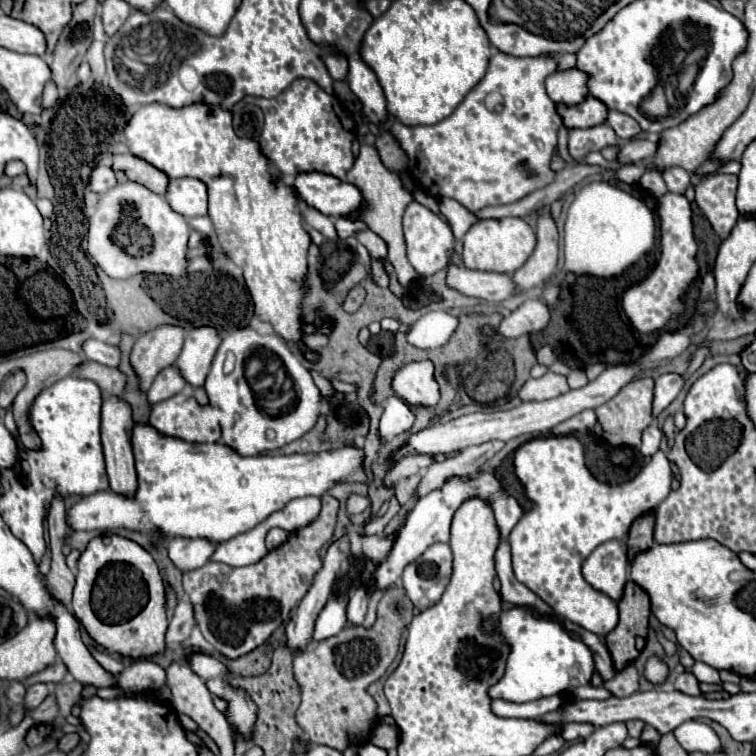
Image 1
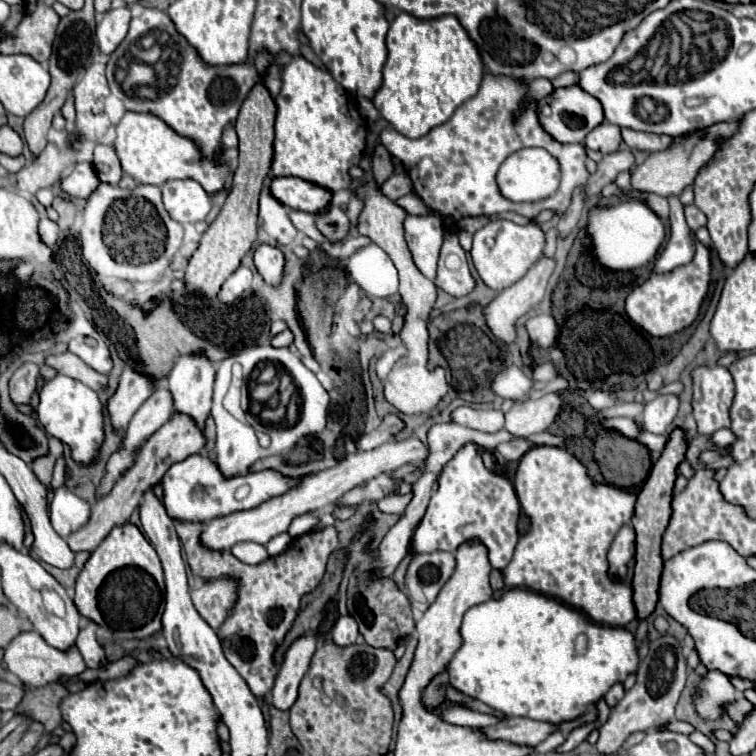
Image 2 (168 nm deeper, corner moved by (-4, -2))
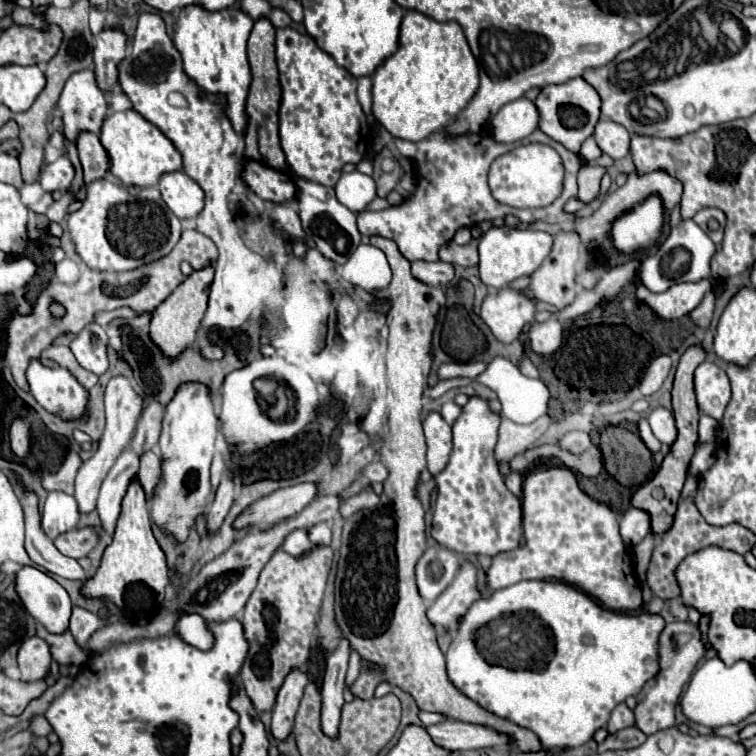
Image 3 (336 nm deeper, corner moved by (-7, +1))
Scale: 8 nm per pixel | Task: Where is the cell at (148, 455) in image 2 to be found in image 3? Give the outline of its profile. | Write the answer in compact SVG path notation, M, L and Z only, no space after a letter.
M82 527L82 529L66 531L64 535L58 535L54 539L54 545L58 547L60 553L80 559L80 557L86 557L98 545L98 537L100 537L98 527Z

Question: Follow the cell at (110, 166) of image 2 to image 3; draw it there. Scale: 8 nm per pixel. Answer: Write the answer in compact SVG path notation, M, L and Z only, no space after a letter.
M80 133L78 141L78 155L84 169L84 183L90 185L96 179L102 179L110 171L110 157L108 151L104 151L100 137L94 133Z

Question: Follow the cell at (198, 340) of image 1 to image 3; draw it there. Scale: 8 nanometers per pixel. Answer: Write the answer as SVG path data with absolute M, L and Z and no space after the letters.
M200 381L182 383L166 405L162 419L162 435L158 443L162 451L162 479L150 501L152 521L180 541L194 529L196 515L204 513L204 503L210 493L210 461L216 451L216 437L218 417L212 405L210 387Z

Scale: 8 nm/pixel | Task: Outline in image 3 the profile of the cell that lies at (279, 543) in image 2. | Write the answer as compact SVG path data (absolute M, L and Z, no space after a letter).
M294 529L292 533L288 533L284 537L280 549L286 551L286 553L290 553L290 555L296 555L296 557L304 555L306 551L310 551L312 543L310 543L310 539L306 535L306 529Z

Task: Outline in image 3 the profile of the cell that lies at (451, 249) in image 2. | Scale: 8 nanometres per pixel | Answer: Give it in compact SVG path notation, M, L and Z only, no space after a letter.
M416 261L416 263L412 263L412 275L416 275L416 279L422 279L426 285L436 287L436 285L448 285L456 273L454 273L452 263Z

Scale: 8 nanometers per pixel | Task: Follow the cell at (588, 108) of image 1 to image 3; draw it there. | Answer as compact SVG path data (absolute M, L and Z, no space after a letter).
M582 77L562 85L546 85L534 103L540 111L540 129L574 153L578 153L580 145L594 133L594 125L600 119L600 95Z

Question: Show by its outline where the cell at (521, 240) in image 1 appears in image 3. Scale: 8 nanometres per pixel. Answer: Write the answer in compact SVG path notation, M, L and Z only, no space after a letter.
M492 225L482 235L482 239L478 243L478 253L480 253L478 271L480 271L480 279L482 279L484 285L488 285L492 289L506 287L514 279L534 273L542 265L542 261L550 253L550 249L552 249L552 235L546 233L546 231L514 229L514 227L508 227L508 225L502 225L502 227L494 227Z

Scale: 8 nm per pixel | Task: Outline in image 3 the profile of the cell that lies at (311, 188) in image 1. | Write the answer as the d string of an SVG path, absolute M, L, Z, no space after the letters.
M246 163L240 177L258 197L272 203L288 203L298 195L296 181L290 175L260 163Z

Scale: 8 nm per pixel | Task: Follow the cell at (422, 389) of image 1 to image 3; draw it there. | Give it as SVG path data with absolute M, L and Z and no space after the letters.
M370 237L370 243L374 247L380 247L390 261L392 267L392 283L388 291L378 291L378 297L390 299L392 309L388 313L388 351L386 351L386 367L388 367L388 431L384 435L384 441L380 445L380 457L382 463L388 467L388 479L384 481L384 493L380 495L380 505L376 511L358 511L356 515L348 517L342 531L342 549L340 549L340 561L338 561L338 573L336 573L336 621L342 627L342 635L350 639L350 647L360 653L360 657L374 661L378 665L384 665L382 673L368 673L366 669L360 671L360 677L352 685L352 693L362 699L374 697L374 689L380 681L390 681L392 685L402 687L410 695L414 695L418 707L422 711L438 711L444 713L456 721L468 721L468 723L480 723L494 727L496 731L508 733L514 737L514 749L518 751L536 751L542 749L536 735L532 731L518 727L516 723L502 719L498 715L492 715L484 707L480 707L476 701L468 699L460 689L456 689L446 673L446 661L442 651L436 643L436 629L426 619L426 605L420 599L416 591L414 581L414 565L420 559L420 555L426 551L426 533L424 533L424 509L420 501L414 497L414 487L418 483L420 471L426 467L426 441L424 431L420 423L420 411L422 411L422 393L426 389L430 365L432 365L432 331L436 325L436 315L440 307L446 303L444 291L438 287L430 287L416 279L410 271L410 261L398 251L398 245L392 239L386 237Z

